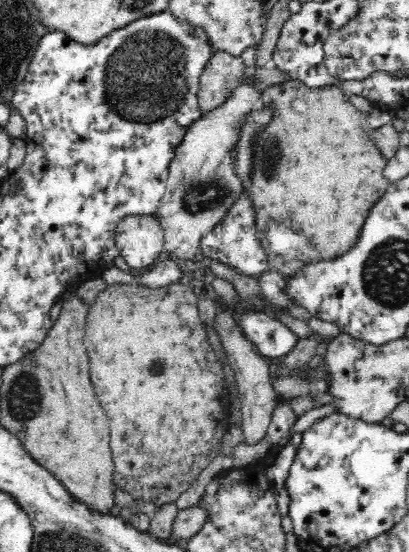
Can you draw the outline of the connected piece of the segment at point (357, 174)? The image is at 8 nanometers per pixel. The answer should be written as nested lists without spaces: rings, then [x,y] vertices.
[[[290,80],[266,87],[261,97],[264,105],[275,105],[275,109],[278,105],[278,121],[266,129],[266,137],[262,137],[256,147],[258,175],[255,171],[250,198],[256,206],[258,238],[266,239],[266,227],[286,223],[290,229],[302,233],[310,245],[316,243],[316,247],[326,249],[324,253],[318,253],[318,262],[342,257],[358,243],[370,209],[380,201],[389,187],[385,177],[387,157],[370,139],[368,115],[354,108],[338,85],[310,88],[302,81]]]

